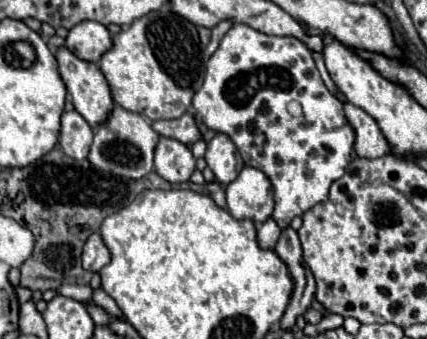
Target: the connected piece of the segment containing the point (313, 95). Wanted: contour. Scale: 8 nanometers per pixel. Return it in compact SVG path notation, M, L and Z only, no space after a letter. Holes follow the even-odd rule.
M234 24L208 60L204 84L192 98L192 110L198 124L208 126L212 132L226 134L236 144L246 166L258 168L268 176L276 202L272 218L282 230L290 226L292 218L302 216L308 208L326 200L330 184L338 180L356 158L352 150L354 130L344 116L342 102L324 86L312 52L290 36L266 36L254 28L246 28L246 24ZM292 100L302 106L302 114L296 118L286 110Z

